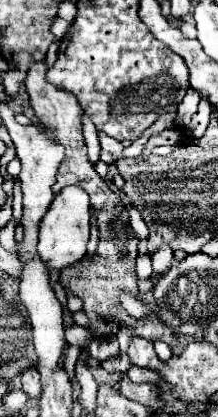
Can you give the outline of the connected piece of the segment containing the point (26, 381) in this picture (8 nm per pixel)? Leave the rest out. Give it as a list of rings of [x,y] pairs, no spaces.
[[[23,371],[21,373],[21,383],[23,383],[23,391],[29,397],[39,397],[41,393],[41,375],[37,375],[37,371]]]

